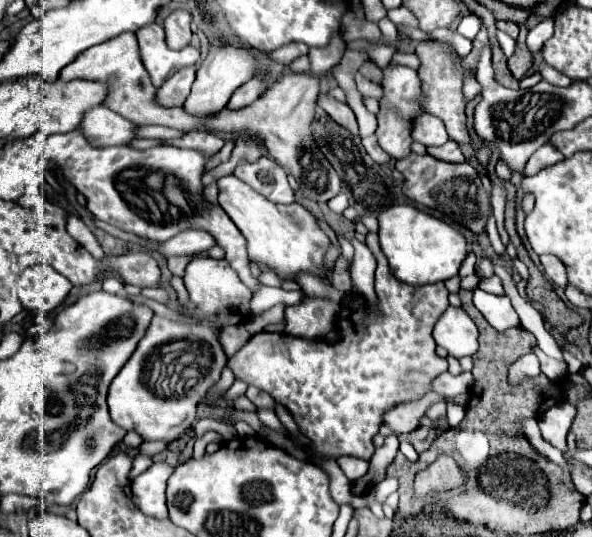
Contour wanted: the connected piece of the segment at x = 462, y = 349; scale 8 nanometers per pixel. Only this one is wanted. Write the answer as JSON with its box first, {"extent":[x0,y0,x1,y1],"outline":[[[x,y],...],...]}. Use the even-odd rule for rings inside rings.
{"extent":[433,306,477,358],"outline":[[[449,306],[445,314],[437,320],[433,328],[433,338],[437,346],[445,348],[449,356],[463,358],[473,356],[477,352],[477,326],[467,316],[463,308]]]}

